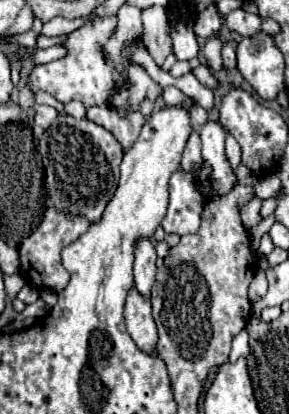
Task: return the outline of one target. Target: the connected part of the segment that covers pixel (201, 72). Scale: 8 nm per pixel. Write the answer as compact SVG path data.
M198 66L196 70L192 70L194 74L196 74L196 78L204 84L204 86L212 86L212 88L216 88L216 84L218 84L218 80L210 74L210 70L206 68L206 66Z

